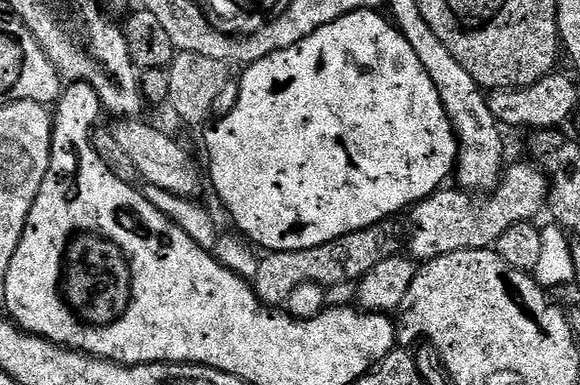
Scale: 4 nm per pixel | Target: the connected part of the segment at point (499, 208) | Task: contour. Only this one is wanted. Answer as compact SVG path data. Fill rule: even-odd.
M535 163L533 164L516 164L513 168L511 165L503 173L502 182L496 185L491 194L483 198L473 198L464 190L441 190L421 200L410 212L412 237L409 240L407 237L407 251L417 261L427 262L442 258L446 254L454 254L458 250L492 248L512 226L535 221L535 216L543 208L545 211L549 203L550 180Z

